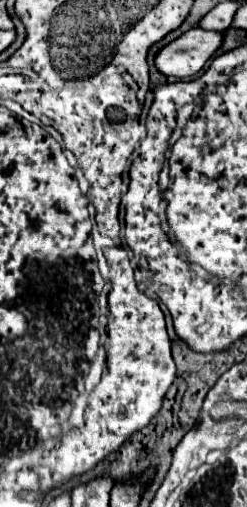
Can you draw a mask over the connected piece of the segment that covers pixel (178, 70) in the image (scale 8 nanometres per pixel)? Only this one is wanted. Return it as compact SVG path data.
M189 29L155 55L155 67L177 79L193 77L221 45L223 33Z

